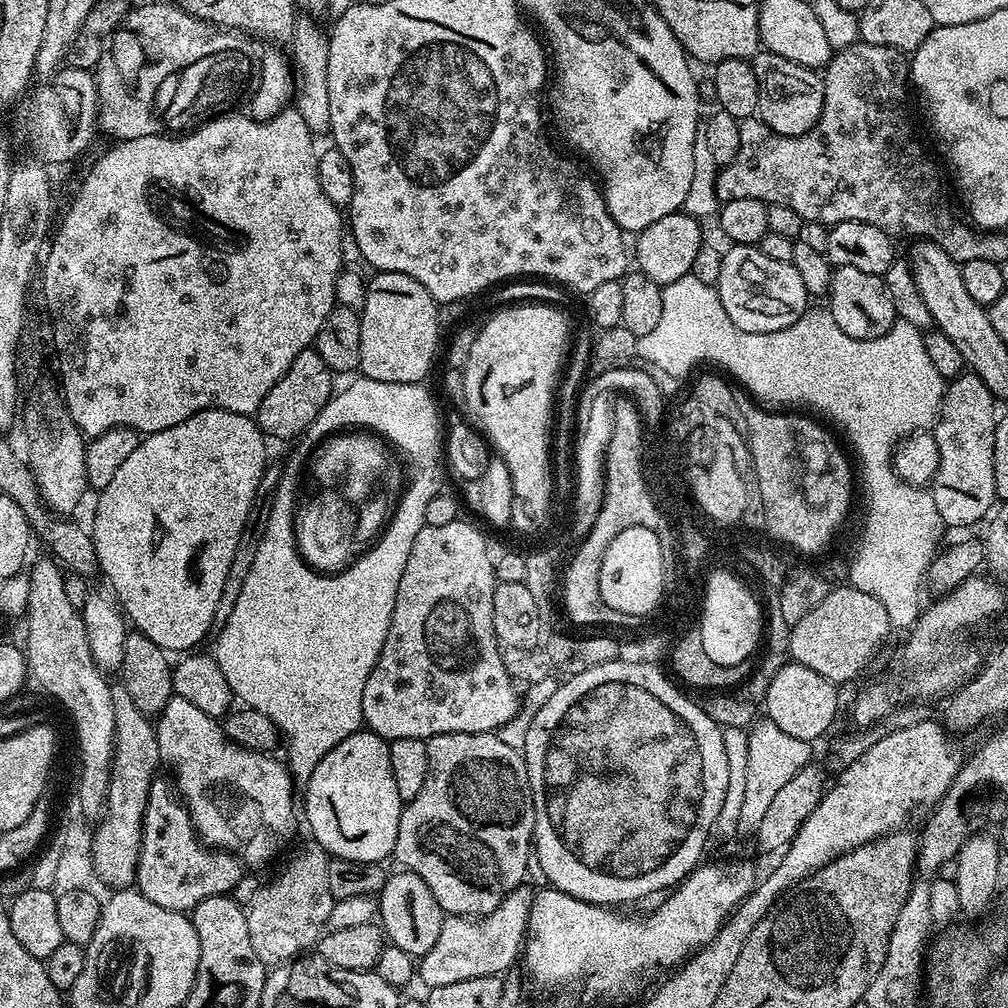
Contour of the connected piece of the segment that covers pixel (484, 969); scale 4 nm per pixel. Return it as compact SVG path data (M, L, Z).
M528 886L513 888L501 899L495 908L487 914L458 916L448 914L444 917L442 934L438 936L438 942L419 961L418 976L428 983L429 989L438 986L450 986L450 982L466 982L466 978L482 978L483 976L500 976L507 973L512 963L518 960L522 949L526 943L526 933L528 931L528 919L532 909L533 889Z

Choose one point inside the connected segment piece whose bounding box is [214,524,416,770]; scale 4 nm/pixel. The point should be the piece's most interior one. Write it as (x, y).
(298, 646)

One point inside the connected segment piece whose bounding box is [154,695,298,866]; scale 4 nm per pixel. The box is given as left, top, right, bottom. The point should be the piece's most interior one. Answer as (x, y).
(241, 801)

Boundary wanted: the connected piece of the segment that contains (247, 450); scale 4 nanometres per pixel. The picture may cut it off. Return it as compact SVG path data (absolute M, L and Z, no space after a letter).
M207 408L166 430L147 433L141 439L140 445L118 466L114 478L110 478L110 486L99 489L100 501L96 504L96 517L90 525L91 538L94 550L97 551L97 562L102 576L108 579L107 587L114 593L125 617L134 623L135 631L141 632L155 642L168 654L184 654L192 648L204 635L208 628L213 627L215 607L219 604L222 595L222 586L225 585L226 574L229 573L230 562L234 559L234 550L237 549L238 540L242 536L242 530L250 523L248 516L252 512L252 503L258 500L257 492L260 488L260 479L263 478L266 458L264 458L264 443L266 437L260 430L252 416L243 416L230 410L221 408Z

